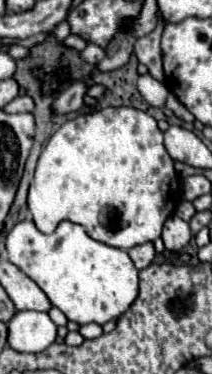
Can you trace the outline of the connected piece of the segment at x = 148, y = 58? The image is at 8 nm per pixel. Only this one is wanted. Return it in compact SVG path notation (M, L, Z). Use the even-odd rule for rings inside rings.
M159 18L155 30L149 32L147 36L137 38L137 42L135 42L135 56L137 56L137 60L141 64L145 64L149 68L149 74L155 80L159 80L159 82L165 80L163 66L161 66L161 48L159 48L159 40L161 40L163 28L165 28L165 20Z

